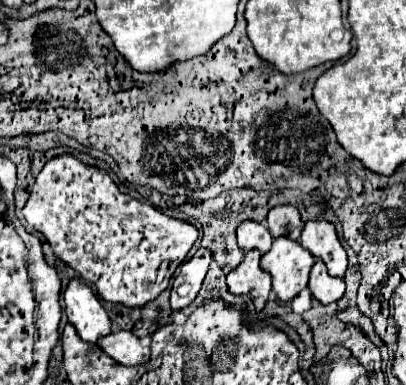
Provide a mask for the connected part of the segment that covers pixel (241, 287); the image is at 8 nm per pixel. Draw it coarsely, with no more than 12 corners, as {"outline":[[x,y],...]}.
{"outline":[[257,250],[227,274],[229,292],[253,296],[257,310],[271,290]]}

